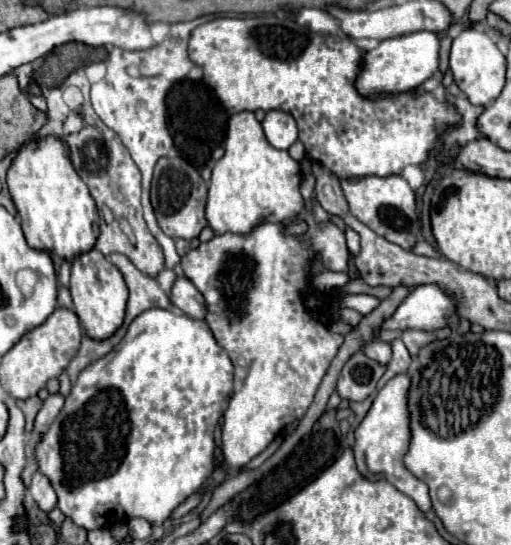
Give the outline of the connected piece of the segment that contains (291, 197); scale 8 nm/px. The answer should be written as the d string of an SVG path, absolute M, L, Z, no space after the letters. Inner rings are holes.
M238 112L230 116L224 150L224 156L212 168L206 204L206 218L214 234L248 234L256 224L286 220L294 222L288 226L288 234L306 232L306 224L296 220L296 214L304 208L300 196L300 164L288 154L288 150L276 150L266 140L262 124L256 120L254 112Z

